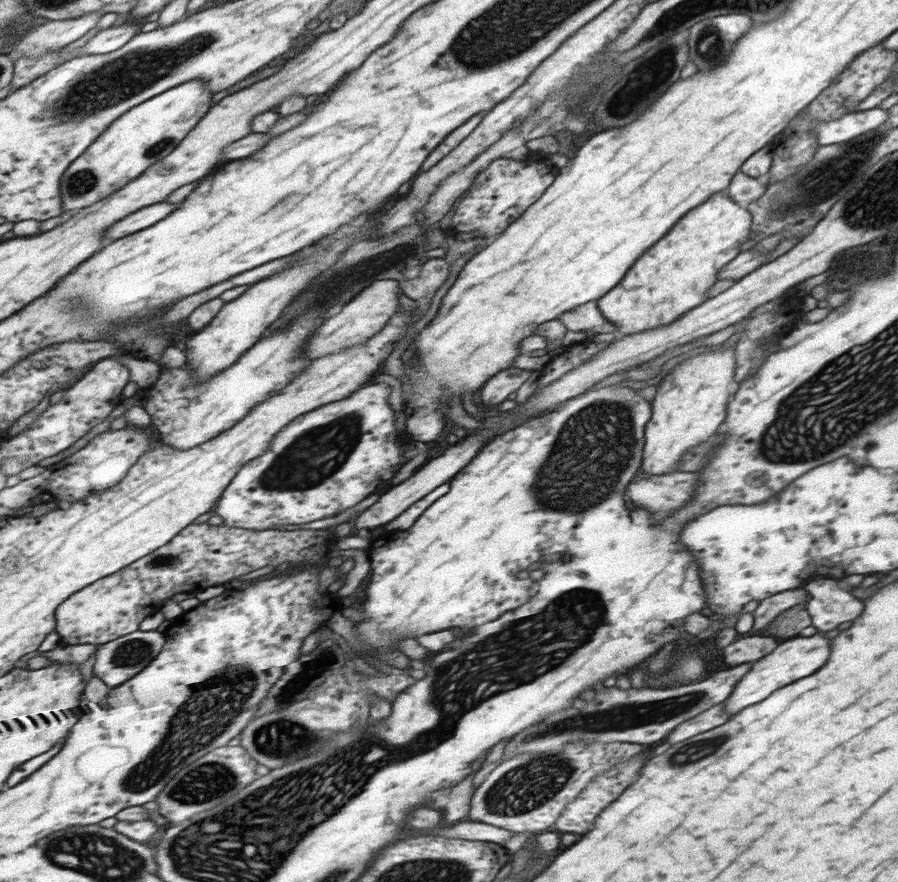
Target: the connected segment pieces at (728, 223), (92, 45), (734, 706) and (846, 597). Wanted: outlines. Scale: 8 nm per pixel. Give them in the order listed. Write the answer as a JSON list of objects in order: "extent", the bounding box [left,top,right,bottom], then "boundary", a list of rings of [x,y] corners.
[{"extent":[597,196,752,336],"boundary":[[[713,196],[709,204],[701,204],[697,212],[689,212],[661,244],[656,242],[646,249],[621,282],[597,299],[601,316],[615,326],[617,336],[674,322],[704,302],[707,290],[717,280],[715,274],[740,254],[743,242],[750,236],[749,226],[752,226],[752,216],[744,205],[729,196]]]},{"extent":[81,22,139,55],"boundary":[[[127,22],[98,32],[82,47],[81,55],[107,54],[126,46],[139,32],[139,26]]]},{"extent":[723,634,829,714],"boundary":[[[815,634],[809,638],[791,638],[781,642],[773,652],[769,652],[767,656],[763,656],[761,660],[753,662],[753,666],[749,668],[747,674],[743,674],[743,678],[733,686],[735,690],[729,694],[729,698],[723,702],[723,712],[727,714],[737,714],[739,710],[743,710],[745,706],[757,704],[759,700],[767,698],[773,690],[791,684],[793,680],[805,678],[807,674],[813,674],[819,666],[823,666],[823,662],[827,660],[829,648],[827,648],[827,638]]]},{"extent":[804,579,863,632],"boundary":[[[832,579],[811,581],[804,586],[804,590],[811,596],[811,600],[807,602],[807,613],[811,616],[811,626],[817,630],[823,630],[823,632],[833,630],[841,622],[849,622],[849,620],[857,618],[863,610],[863,604],[857,598],[853,598],[849,592],[839,589]]]}]

